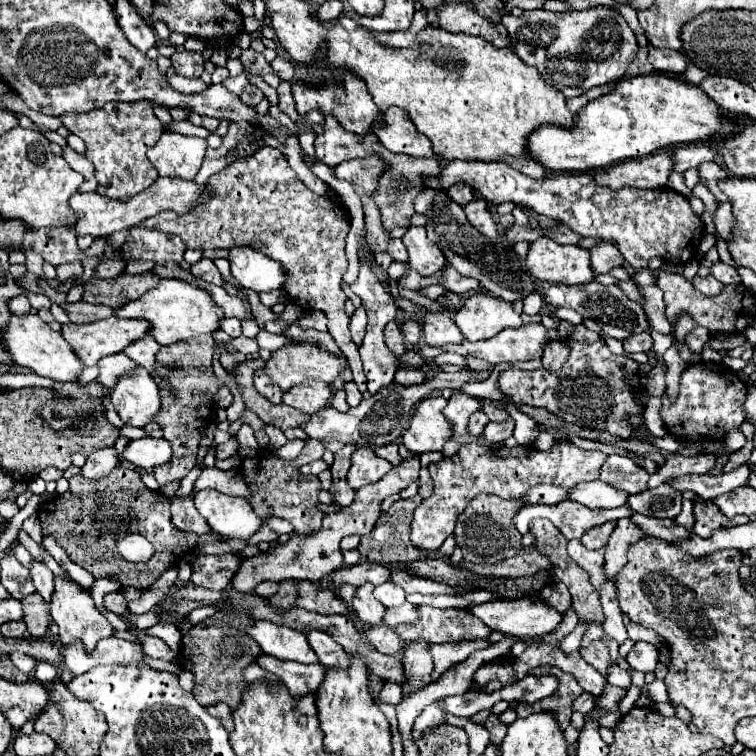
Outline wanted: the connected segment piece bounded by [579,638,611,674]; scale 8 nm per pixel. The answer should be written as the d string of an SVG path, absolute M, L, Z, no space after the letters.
M599 638L597 642L593 642L587 648L579 648L579 654L595 670L599 670L601 674L607 674L607 666L611 664L611 658L609 658L609 650L607 650L607 644L603 638Z

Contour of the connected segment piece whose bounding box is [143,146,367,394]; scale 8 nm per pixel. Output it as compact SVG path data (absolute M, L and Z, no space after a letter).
M261 146L257 148L251 156L237 158L229 166L225 166L221 172L213 174L203 192L203 202L193 206L187 214L177 216L175 212L161 212L153 218L147 218L143 226L155 228L155 230L165 230L169 234L181 236L181 240L187 244L187 248L193 250L207 250L207 248L233 248L233 246L249 246L257 252L263 252L265 256L281 262L287 270L287 294L291 300L303 308L305 312L309 310L321 310L329 318L329 332L341 352L345 354L351 370L353 370L353 382L357 384L359 392L365 394L365 374L361 368L361 358L359 358L359 346L351 340L349 334L349 316L345 314L343 302L345 294L341 290L341 278L347 272L347 256L345 256L345 234L349 232L349 222L337 214L333 214L333 206L313 194L311 190L305 188L305 184L293 174L289 168L285 156L281 150L271 148L271 146Z

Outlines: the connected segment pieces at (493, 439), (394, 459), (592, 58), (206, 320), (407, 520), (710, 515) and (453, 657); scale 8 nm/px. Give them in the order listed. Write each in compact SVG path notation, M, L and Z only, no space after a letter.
M509 418L509 422L501 422L501 424L499 424L499 422L489 422L489 424L485 426L483 438L485 438L487 442L491 442L491 444L501 444L501 442L505 442L505 440L511 436L513 426L515 426L513 418Z
M393 442L393 444L387 444L387 446L381 446L381 448L377 448L375 450L381 458L385 458L387 462L391 462L393 466L397 466L397 464L401 464L403 462L403 458L399 456L399 446Z
M589 8L581 12L547 12L547 10L525 10L521 18L513 18L511 14L501 18L501 24L507 28L511 38L511 50L523 60L535 66L545 78L547 84L561 90L565 98L581 96L583 92L601 86L605 82L615 82L625 76L625 70L629 62L637 54L637 40L633 30L627 26L625 18L619 12L613 12L609 8Z
M161 280L141 298L131 300L121 308L117 308L115 316L147 320L151 324L147 334L155 338L155 342L159 342L161 346L169 346L179 340L189 340L199 334L211 334L213 330L219 328L219 320L223 318L221 310L213 306L213 300L209 300L209 294L205 294L205 290L197 290L197 286L189 286L187 282L177 282L177 280Z
M415 494L413 498L407 498L407 500L397 500L389 512L385 512L385 516L381 518L381 522L365 536L361 536L361 542L359 542L359 552L361 552L361 560L363 562L375 562L375 564L383 564L383 566L399 566L403 562L411 562L411 560L419 560L419 558L431 558L431 560L437 560L437 552L435 550L423 550L423 548L417 548L413 542L411 542L411 516L413 516L413 510L415 506L421 504L421 496Z
M695 496L693 500L693 514L695 514L695 526L693 530L707 538L711 536L711 532L715 528L729 528L729 526L735 526L735 524L745 524L749 522L747 516L737 516L737 518L727 518L725 514L721 514L721 510L717 510L717 506L713 504L713 500L703 500L699 496Z
M473 640L473 642L457 642L457 644L429 644L433 662L435 662L433 678L439 678L443 672L453 668L455 664L467 660L471 652L481 648L491 648L491 646L495 646L495 642L489 642L489 640Z

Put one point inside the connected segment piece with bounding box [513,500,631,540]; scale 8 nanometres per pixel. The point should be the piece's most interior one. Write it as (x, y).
(571, 518)

